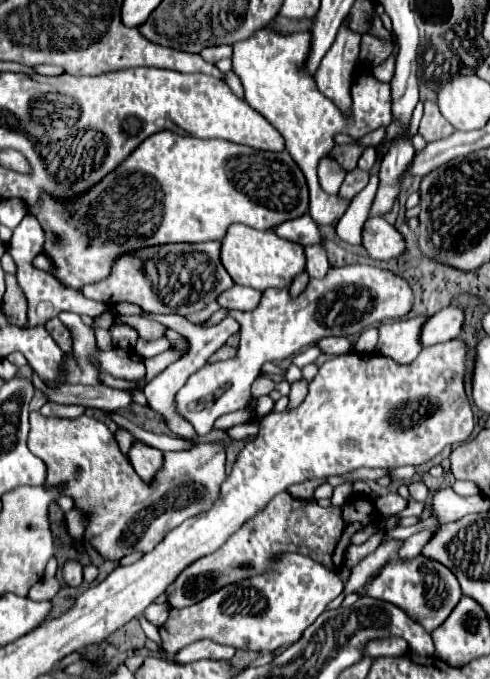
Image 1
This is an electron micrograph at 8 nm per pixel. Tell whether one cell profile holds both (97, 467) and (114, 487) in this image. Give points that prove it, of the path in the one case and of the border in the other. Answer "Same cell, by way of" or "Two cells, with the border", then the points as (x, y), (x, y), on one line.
Same cell, by way of (112, 489)

